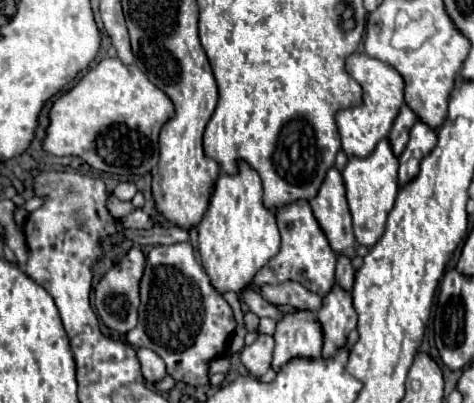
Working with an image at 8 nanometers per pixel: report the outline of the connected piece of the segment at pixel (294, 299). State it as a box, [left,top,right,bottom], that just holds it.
[260,281,322,311]

